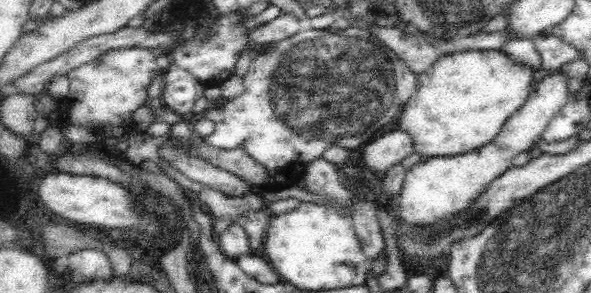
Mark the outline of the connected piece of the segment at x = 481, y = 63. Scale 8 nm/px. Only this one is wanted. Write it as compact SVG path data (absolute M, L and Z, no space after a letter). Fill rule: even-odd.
M473 50L440 55L435 64L417 76L417 88L404 104L394 127L408 132L414 139L414 150L422 158L456 156L480 148L496 138L509 116L512 116L531 93L534 72L512 61L504 51Z

